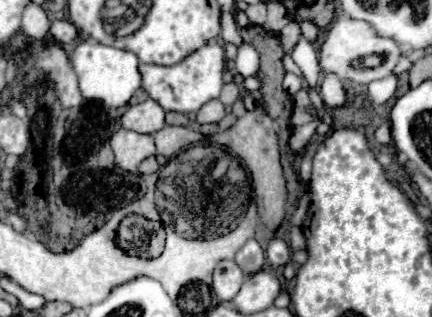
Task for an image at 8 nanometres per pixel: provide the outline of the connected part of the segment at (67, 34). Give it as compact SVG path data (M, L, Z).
M56 19L56 21L52 21L50 37L52 37L56 43L66 45L66 43L70 43L70 41L74 41L74 39L78 37L78 31L76 31L76 27L74 27L70 21L66 21L66 19Z

